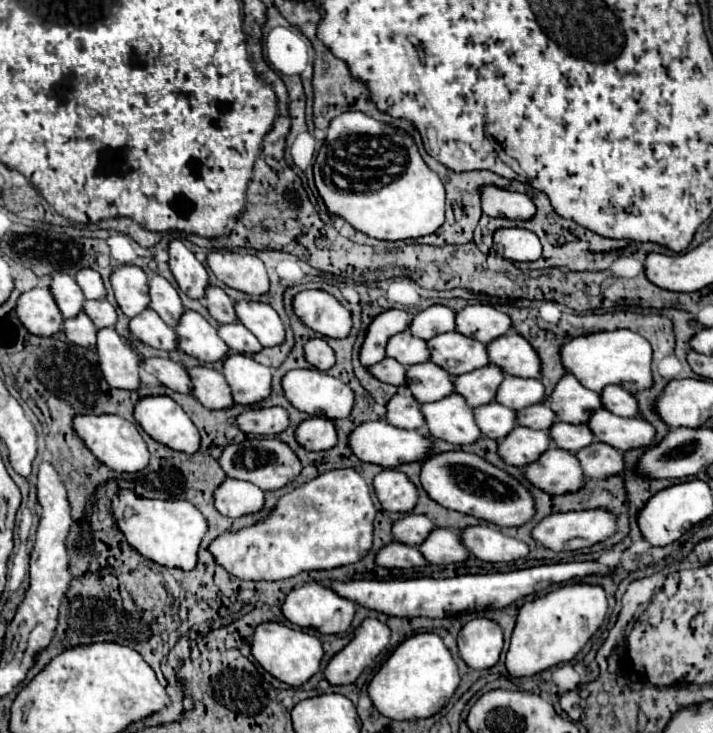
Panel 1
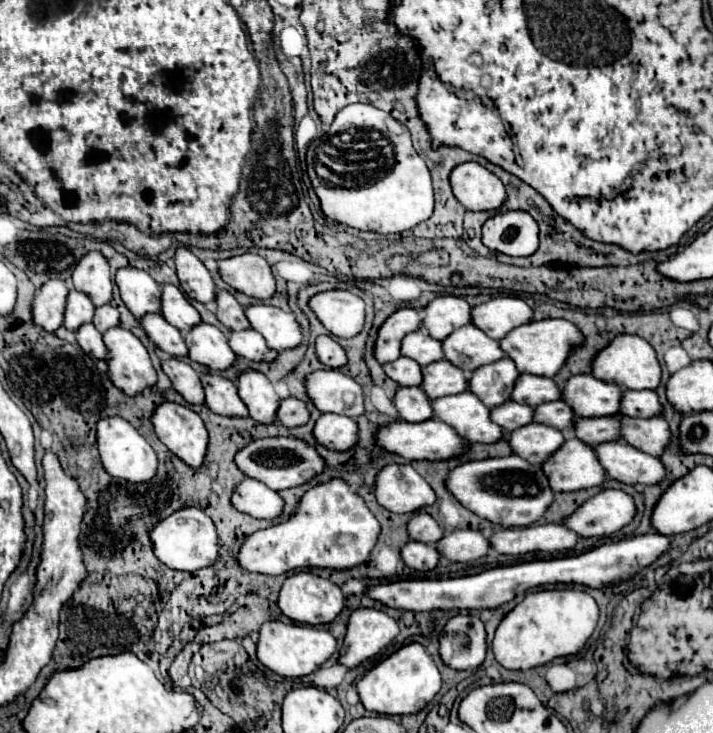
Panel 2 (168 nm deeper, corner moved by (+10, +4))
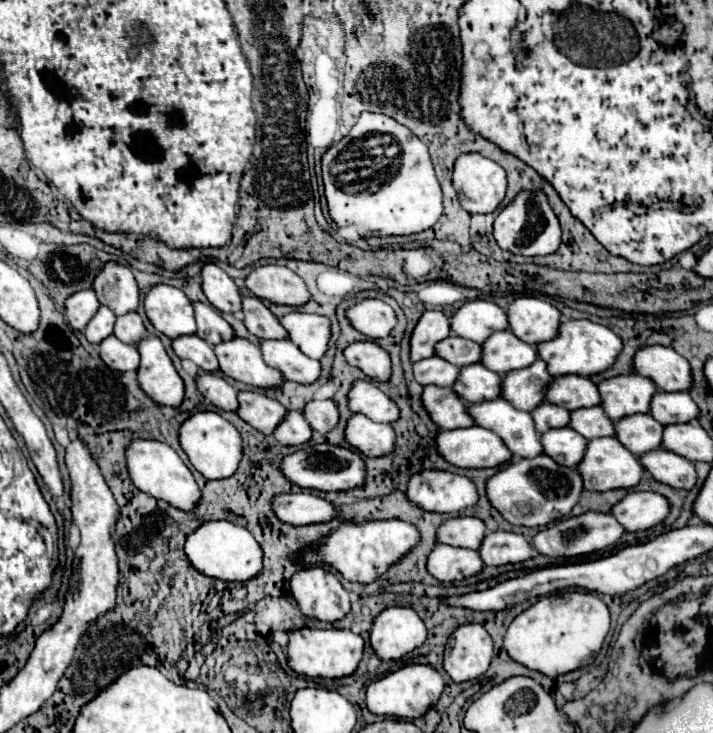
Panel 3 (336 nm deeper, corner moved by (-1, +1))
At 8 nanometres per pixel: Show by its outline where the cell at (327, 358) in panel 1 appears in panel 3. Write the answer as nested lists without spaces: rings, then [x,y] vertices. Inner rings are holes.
[[[354,342],[344,350],[346,362],[360,368],[376,382],[388,382],[392,376],[390,354],[376,342]]]

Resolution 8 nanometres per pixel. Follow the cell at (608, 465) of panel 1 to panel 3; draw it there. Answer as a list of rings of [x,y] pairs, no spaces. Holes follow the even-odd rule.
[[[666,448],[652,450],[644,456],[640,456],[640,462],[644,464],[646,472],[658,480],[664,482],[676,490],[692,490],[696,486],[696,468],[694,462],[686,460],[680,454],[674,454]]]

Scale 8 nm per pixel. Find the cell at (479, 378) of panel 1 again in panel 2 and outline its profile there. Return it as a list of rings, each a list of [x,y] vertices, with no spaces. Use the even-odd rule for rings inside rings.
[[[503,357],[501,361],[475,369],[473,377],[469,377],[469,391],[475,393],[483,405],[495,407],[509,399],[517,375],[515,363],[509,357]]]

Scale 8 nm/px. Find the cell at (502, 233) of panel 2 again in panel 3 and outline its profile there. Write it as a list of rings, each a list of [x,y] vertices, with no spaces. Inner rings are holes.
[[[540,190],[518,192],[514,200],[506,208],[502,208],[502,212],[494,220],[494,238],[498,246],[520,256],[544,256],[556,252],[560,246],[560,234],[560,222],[552,212],[548,198]]]

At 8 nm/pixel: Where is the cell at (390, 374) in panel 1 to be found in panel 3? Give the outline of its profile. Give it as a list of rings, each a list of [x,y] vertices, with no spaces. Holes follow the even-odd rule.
[[[432,356],[428,360],[418,360],[414,364],[414,376],[416,380],[426,386],[426,384],[436,384],[436,386],[452,386],[460,374],[460,366],[450,364],[448,360],[440,356]]]

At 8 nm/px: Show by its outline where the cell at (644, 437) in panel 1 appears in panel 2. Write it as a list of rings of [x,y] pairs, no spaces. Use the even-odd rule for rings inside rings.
[[[659,415],[649,419],[625,417],[621,421],[621,439],[643,453],[659,455],[669,443],[669,425]]]

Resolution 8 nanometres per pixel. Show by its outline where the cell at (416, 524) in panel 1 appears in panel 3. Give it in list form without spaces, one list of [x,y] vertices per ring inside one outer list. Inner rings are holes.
[[[458,516],[446,520],[438,528],[438,542],[450,544],[450,546],[460,546],[460,548],[480,548],[488,528],[480,518],[474,516]]]

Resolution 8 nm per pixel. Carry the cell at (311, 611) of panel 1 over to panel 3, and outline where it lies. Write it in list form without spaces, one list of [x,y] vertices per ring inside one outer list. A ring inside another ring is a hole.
[[[308,566],[298,570],[292,576],[290,586],[292,596],[306,616],[324,622],[336,622],[350,612],[348,592],[332,572],[320,566]]]

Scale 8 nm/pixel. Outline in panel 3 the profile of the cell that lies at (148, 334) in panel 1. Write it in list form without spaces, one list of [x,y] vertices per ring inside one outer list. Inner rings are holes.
[[[180,336],[172,340],[172,348],[180,358],[192,360],[204,372],[216,372],[220,368],[214,348],[198,336]]]

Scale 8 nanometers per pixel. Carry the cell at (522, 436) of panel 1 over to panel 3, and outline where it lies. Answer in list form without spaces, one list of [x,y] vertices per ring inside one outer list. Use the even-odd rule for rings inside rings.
[[[552,428],[552,432],[542,434],[542,444],[544,444],[544,454],[554,458],[558,464],[564,466],[578,466],[580,460],[584,458],[588,440],[580,436],[574,428]]]

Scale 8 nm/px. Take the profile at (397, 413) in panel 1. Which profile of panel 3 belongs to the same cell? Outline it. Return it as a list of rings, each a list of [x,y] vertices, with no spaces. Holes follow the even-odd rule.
[[[434,384],[424,386],[422,394],[424,408],[432,416],[432,420],[442,430],[454,430],[454,428],[470,428],[474,426],[474,418],[466,412],[468,404],[462,400],[452,388],[440,388]]]

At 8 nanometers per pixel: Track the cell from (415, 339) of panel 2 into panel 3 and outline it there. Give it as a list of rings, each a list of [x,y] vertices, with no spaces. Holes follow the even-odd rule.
[[[450,336],[436,344],[436,352],[440,358],[456,364],[456,366],[468,366],[482,360],[482,344],[476,344],[472,340],[464,340],[460,336]]]

